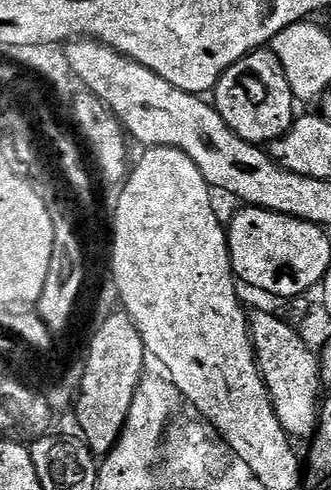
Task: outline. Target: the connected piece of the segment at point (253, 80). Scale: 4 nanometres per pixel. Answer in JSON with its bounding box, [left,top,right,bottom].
[213,50,297,146]

